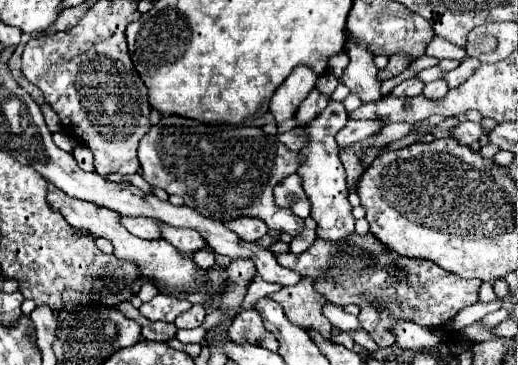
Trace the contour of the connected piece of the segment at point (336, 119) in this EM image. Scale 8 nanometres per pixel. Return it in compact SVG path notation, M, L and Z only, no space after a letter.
M330 100L328 106L310 122L306 124L306 132L310 136L310 144L300 150L304 160L298 168L298 174L302 176L302 188L310 200L312 212L310 216L316 220L316 236L328 242L346 240L350 234L354 234L354 222L352 222L352 206L348 202L348 188L346 188L346 176L344 166L338 158L338 144L336 134L342 130L348 122L348 112L344 110L342 102Z

